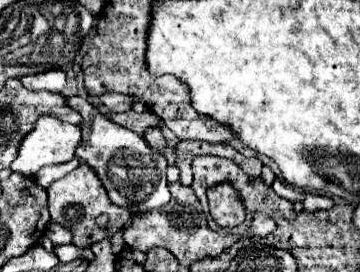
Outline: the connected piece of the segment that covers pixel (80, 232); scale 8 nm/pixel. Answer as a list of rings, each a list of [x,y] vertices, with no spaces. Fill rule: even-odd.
[[[81,163],[73,173],[65,175],[63,179],[51,183],[51,187],[47,189],[49,195],[49,213],[51,213],[51,221],[65,225],[71,233],[73,233],[73,241],[77,247],[91,247],[93,243],[103,241],[105,237],[109,237],[111,233],[117,233],[119,229],[123,229],[129,221],[131,221],[131,213],[125,207],[117,207],[109,201],[105,187],[97,181],[95,171],[91,171],[91,167],[85,167],[85,163]],[[105,213],[109,215],[109,225],[107,227],[99,227],[95,223],[95,219]]]

